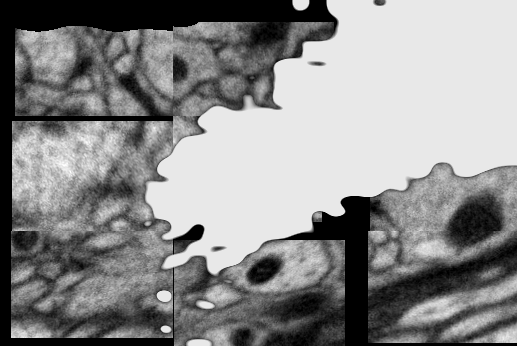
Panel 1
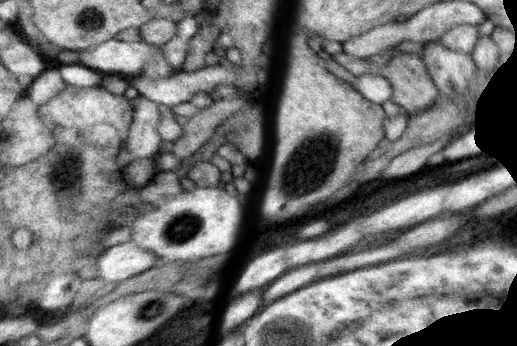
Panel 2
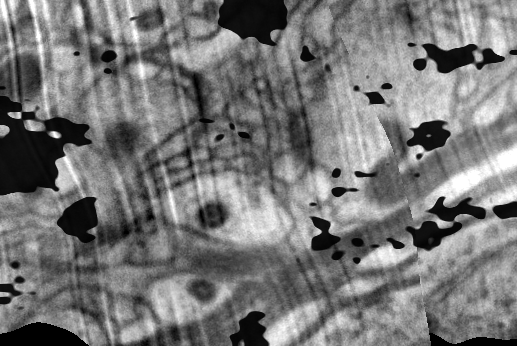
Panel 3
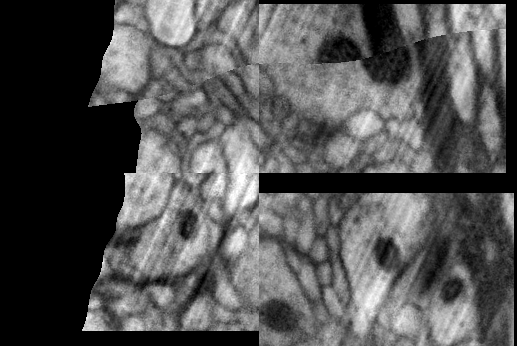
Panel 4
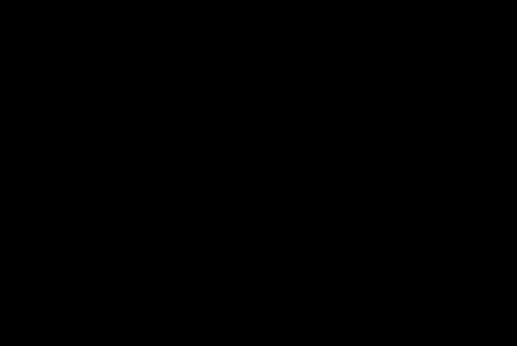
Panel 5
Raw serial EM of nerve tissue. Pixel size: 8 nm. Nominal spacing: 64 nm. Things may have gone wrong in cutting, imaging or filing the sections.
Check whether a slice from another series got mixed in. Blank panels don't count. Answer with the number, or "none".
none

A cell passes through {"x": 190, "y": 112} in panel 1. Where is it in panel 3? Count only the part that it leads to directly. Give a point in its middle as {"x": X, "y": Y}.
{"x": 195, "y": 56}

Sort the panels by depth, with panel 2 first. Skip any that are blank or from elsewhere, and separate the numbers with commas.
2, 1, 3, 4

